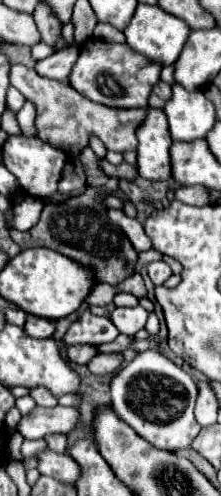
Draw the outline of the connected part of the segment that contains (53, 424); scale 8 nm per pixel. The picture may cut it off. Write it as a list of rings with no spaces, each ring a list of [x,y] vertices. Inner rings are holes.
[[[36,406],[28,416],[20,420],[18,432],[22,432],[22,436],[28,440],[44,438],[48,434],[70,434],[76,428],[78,418],[80,418],[78,408]]]

